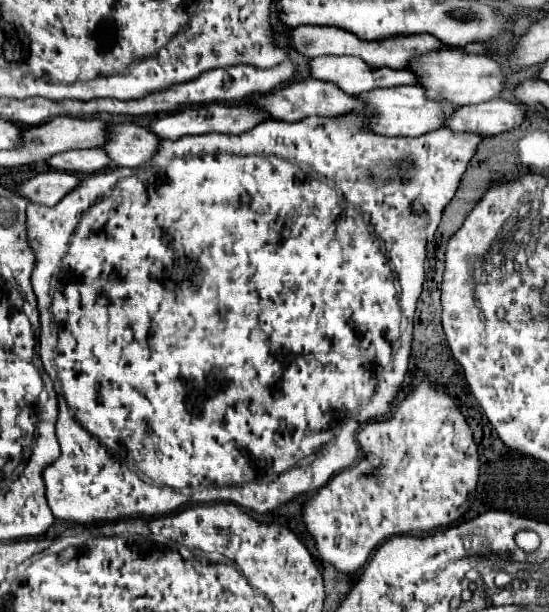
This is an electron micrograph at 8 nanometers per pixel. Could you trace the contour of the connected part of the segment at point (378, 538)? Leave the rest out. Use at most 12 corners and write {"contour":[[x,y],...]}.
{"contour":[[428,375],[364,455],[302,505],[320,559],[356,573],[388,537],[474,502],[478,447]]}

